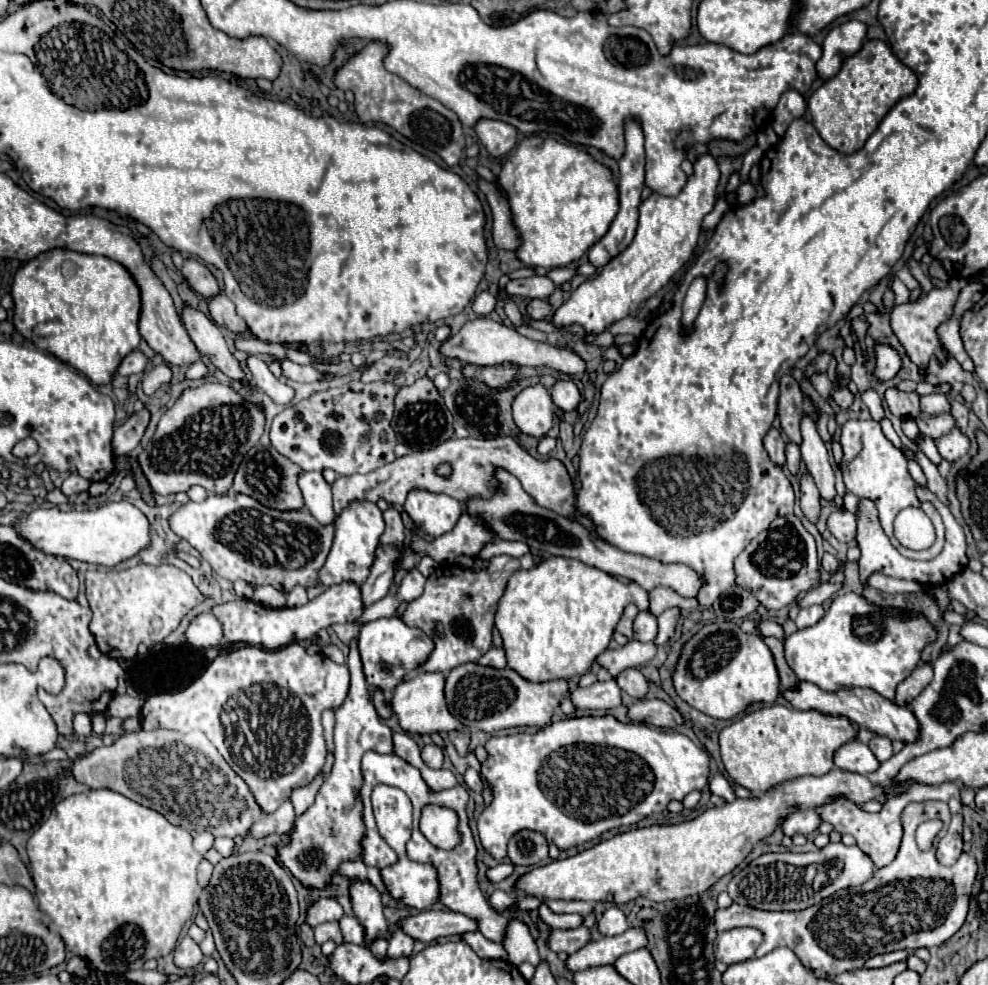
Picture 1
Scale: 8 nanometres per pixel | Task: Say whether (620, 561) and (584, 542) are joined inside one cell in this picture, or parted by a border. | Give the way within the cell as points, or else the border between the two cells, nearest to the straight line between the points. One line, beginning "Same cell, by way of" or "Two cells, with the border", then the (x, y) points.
Same cell, by way of (602, 559)

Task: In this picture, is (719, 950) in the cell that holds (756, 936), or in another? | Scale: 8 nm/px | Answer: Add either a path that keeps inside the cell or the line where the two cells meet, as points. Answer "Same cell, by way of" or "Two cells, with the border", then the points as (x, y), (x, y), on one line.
Same cell, by way of (744, 941), (734, 952)

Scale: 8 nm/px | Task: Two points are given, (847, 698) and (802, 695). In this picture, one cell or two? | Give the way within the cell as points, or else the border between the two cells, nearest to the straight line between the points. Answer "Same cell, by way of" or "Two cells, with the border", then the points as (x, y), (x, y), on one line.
Same cell, by way of (846, 705)

